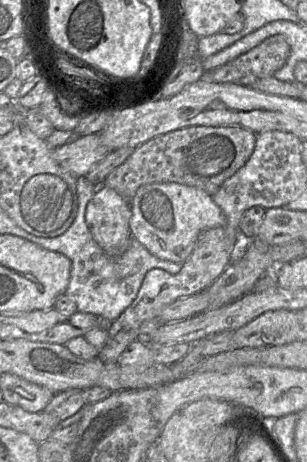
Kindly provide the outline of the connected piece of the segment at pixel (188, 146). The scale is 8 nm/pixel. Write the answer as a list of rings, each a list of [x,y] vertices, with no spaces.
[[[237,125],[184,127],[158,135],[136,147],[121,165],[107,175],[102,184],[116,191],[128,202],[140,186],[161,182],[193,186],[213,196],[248,161],[255,142],[254,132]]]

